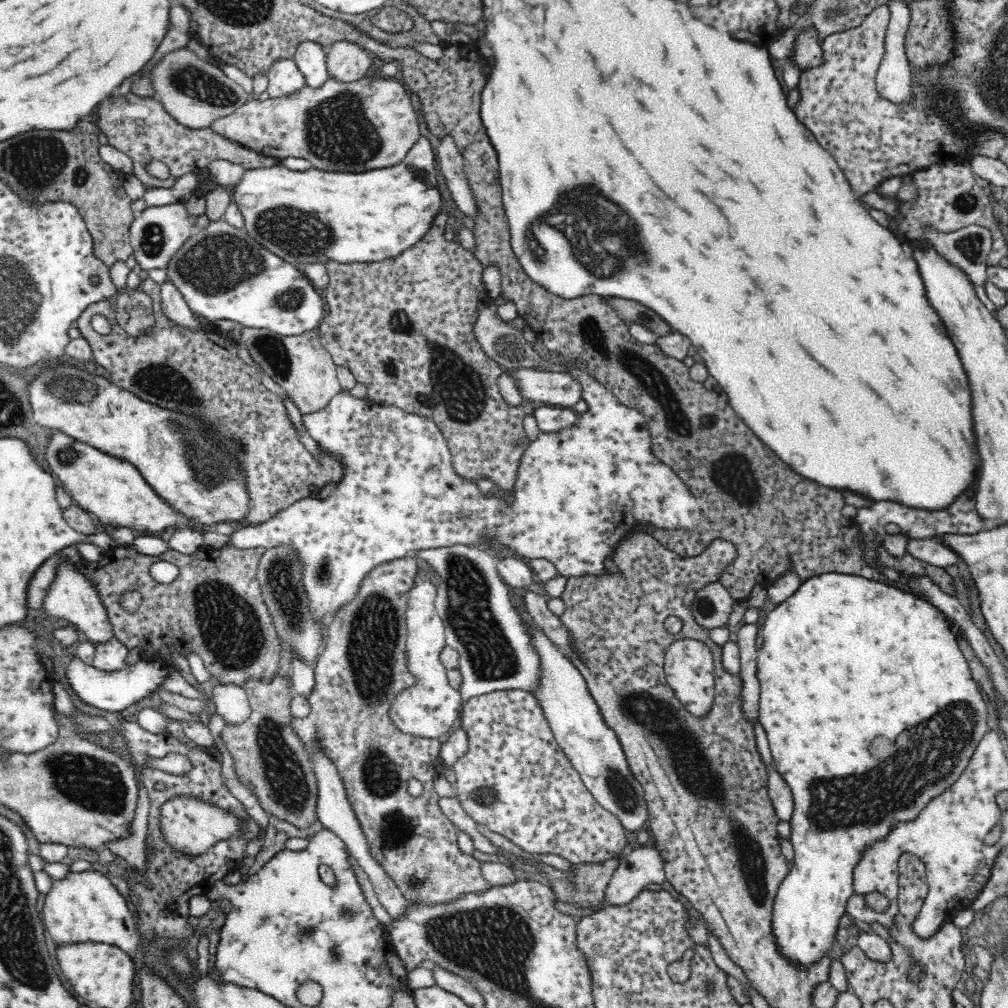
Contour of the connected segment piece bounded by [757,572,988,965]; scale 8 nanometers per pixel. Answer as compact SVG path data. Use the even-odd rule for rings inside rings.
M827 572L805 580L784 602L768 613L762 628L762 646L758 649L757 677L762 688L759 704L760 727L766 732L766 739L771 750L774 768L790 789L793 809L787 822L790 828L789 842L793 847L793 860L788 876L782 880L778 894L774 898L772 927L780 951L792 961L807 965L821 959L830 950L830 942L838 930L838 920L844 915L850 896L853 895L854 868L864 858L864 852L878 842L886 841L894 826L900 822L910 822L928 806L936 796L944 794L966 770L976 746L988 732L986 728L986 704L982 700L980 688L974 682L968 662L958 650L956 640L952 638L948 624L940 610L932 603L928 604L917 596L898 590L888 584L866 577ZM876 740L886 740L894 744L888 748L886 760L878 752L870 752L870 746Z

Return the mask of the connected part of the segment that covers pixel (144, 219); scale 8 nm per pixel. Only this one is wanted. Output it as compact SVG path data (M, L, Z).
M168 203L146 207L139 218L130 225L129 240L133 255L142 270L166 268L172 256L193 236L195 230L192 215L182 204Z

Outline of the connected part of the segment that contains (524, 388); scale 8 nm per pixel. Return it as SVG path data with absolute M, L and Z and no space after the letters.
M513 370L522 397L533 404L553 404L573 407L582 400L582 383L572 373L555 371Z

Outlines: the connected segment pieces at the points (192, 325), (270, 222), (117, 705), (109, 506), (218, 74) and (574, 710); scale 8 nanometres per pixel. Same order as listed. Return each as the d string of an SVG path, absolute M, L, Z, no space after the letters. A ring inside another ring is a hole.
M170 281L160 285L160 299L164 316L175 322L178 326L189 328L194 332L215 329L212 324L210 325L210 323L197 320L195 314L183 298L183 295Z
M422 136L404 160L392 168L377 168L360 174L326 172L314 167L300 172L282 164L270 168L246 168L242 182L232 187L232 200L243 214L247 234L298 270L308 264L326 266L331 261L355 264L394 259L414 249L428 234L436 216L443 210L442 196L436 183L436 160L430 140Z
M70 657L64 676L66 677L66 684L78 696L80 702L104 711L122 712L128 706L147 699L143 697L151 690L158 692L158 685L162 682L162 678L171 671L172 667L174 666L170 666L163 660L154 660L154 662L140 660L138 664L126 666L122 670L106 672L98 670L93 664L88 665L79 659Z
M62 431L55 432L45 456L50 466L48 470L64 482L64 489L84 510L96 514L104 524L112 524L114 528L126 526L131 530L152 533L177 530L182 526L178 509L154 491L132 462L102 452Z
M187 48L167 53L152 71L156 98L176 122L192 130L210 128L214 120L231 115L248 102L248 93L226 76L220 66L206 64Z
M529 628L528 632L532 635L542 663L542 682L534 696L542 705L558 745L596 802L616 816L625 830L636 833L649 819L647 802L643 786L633 777L628 767L616 733L604 725L598 705L588 694L585 680L578 669L544 633L531 632Z

